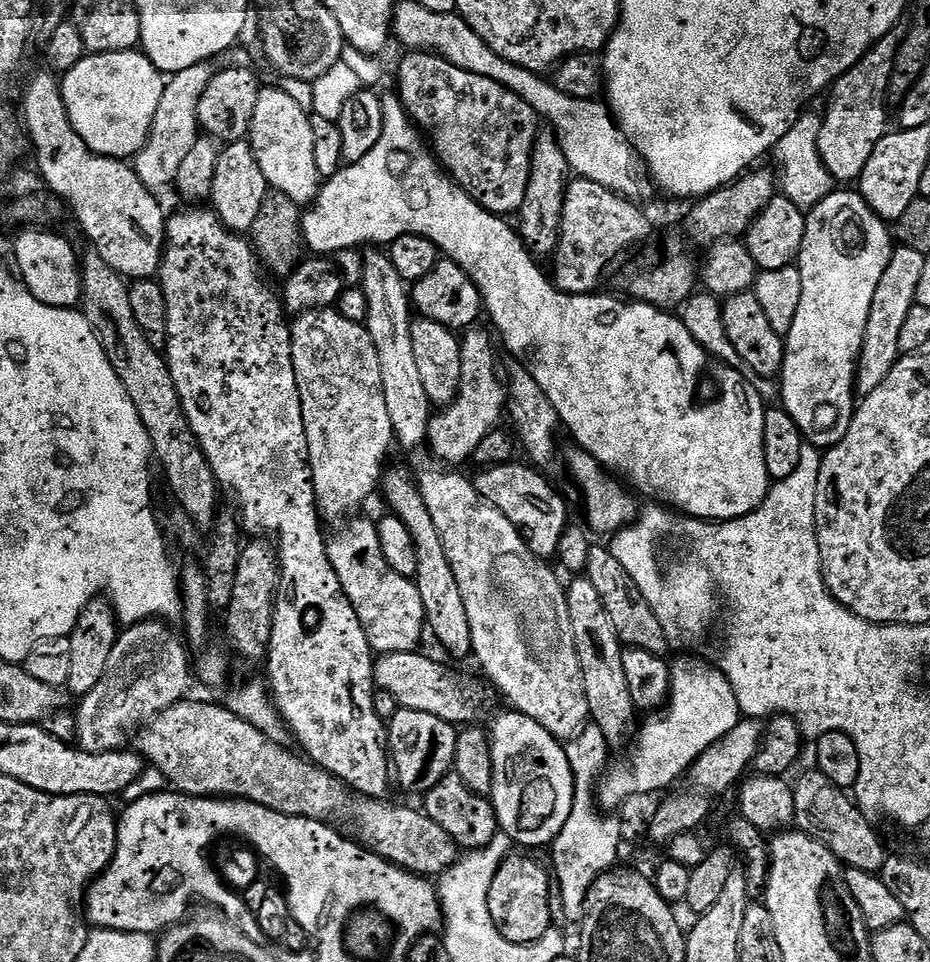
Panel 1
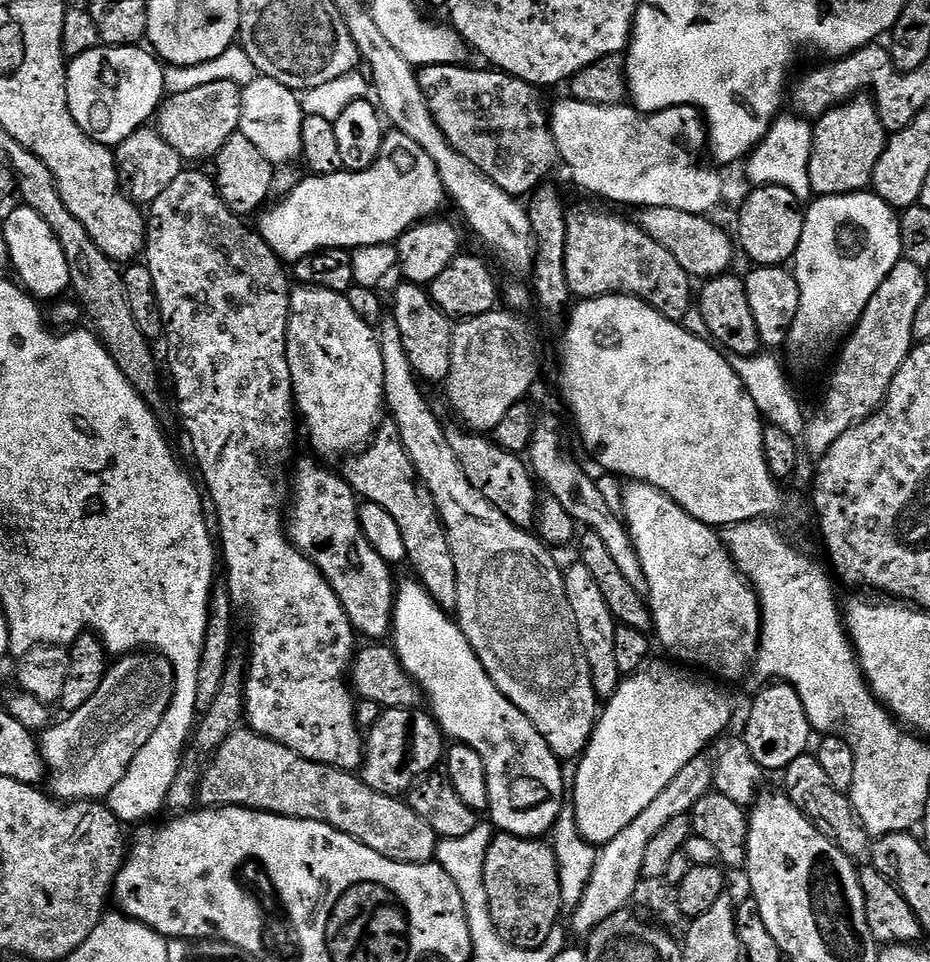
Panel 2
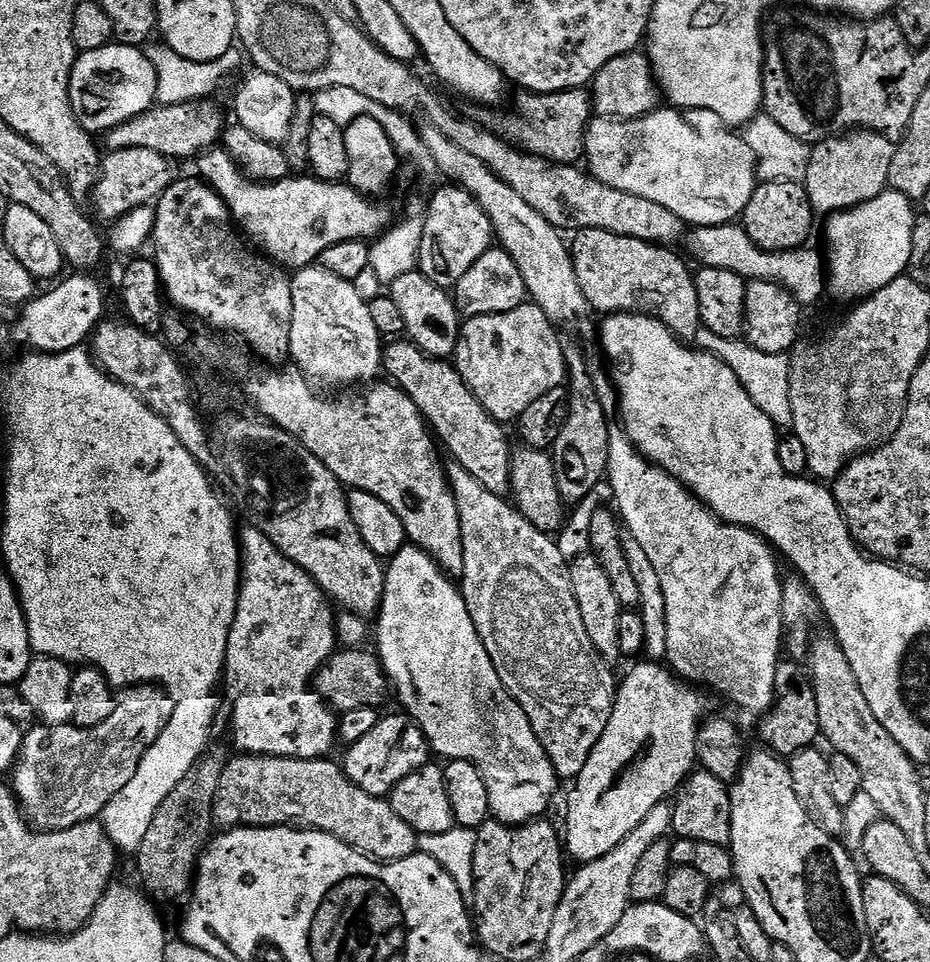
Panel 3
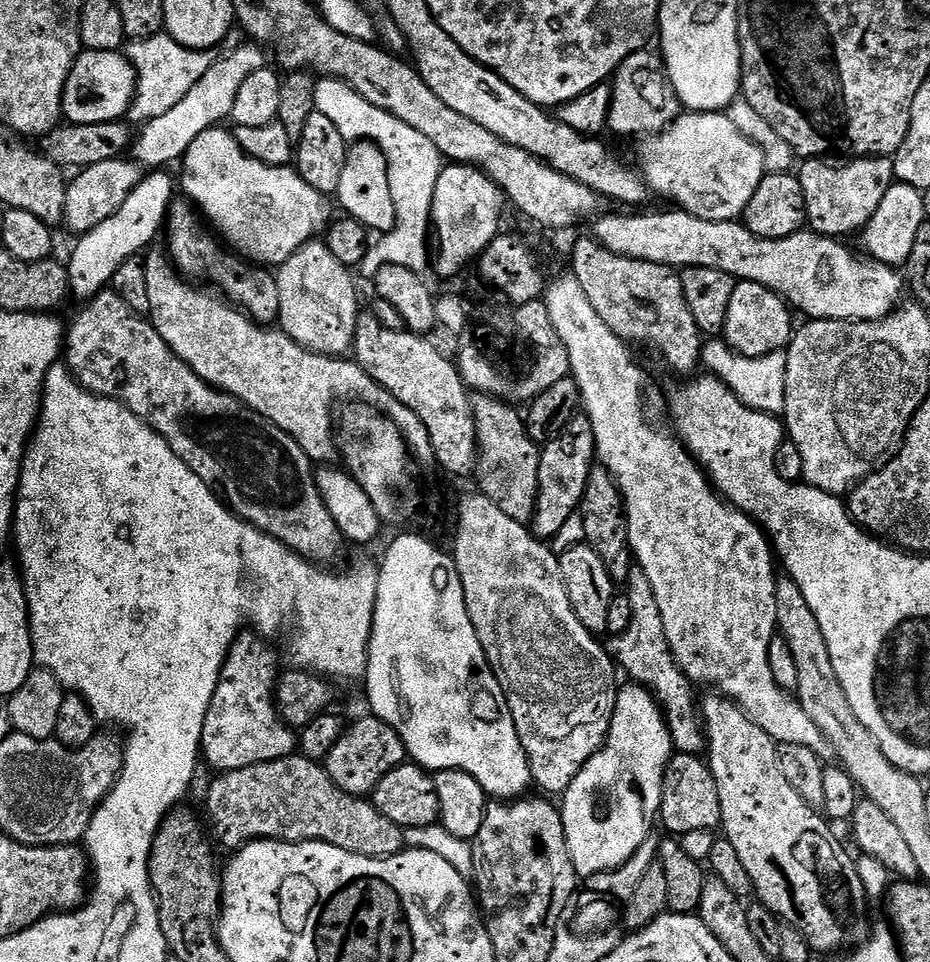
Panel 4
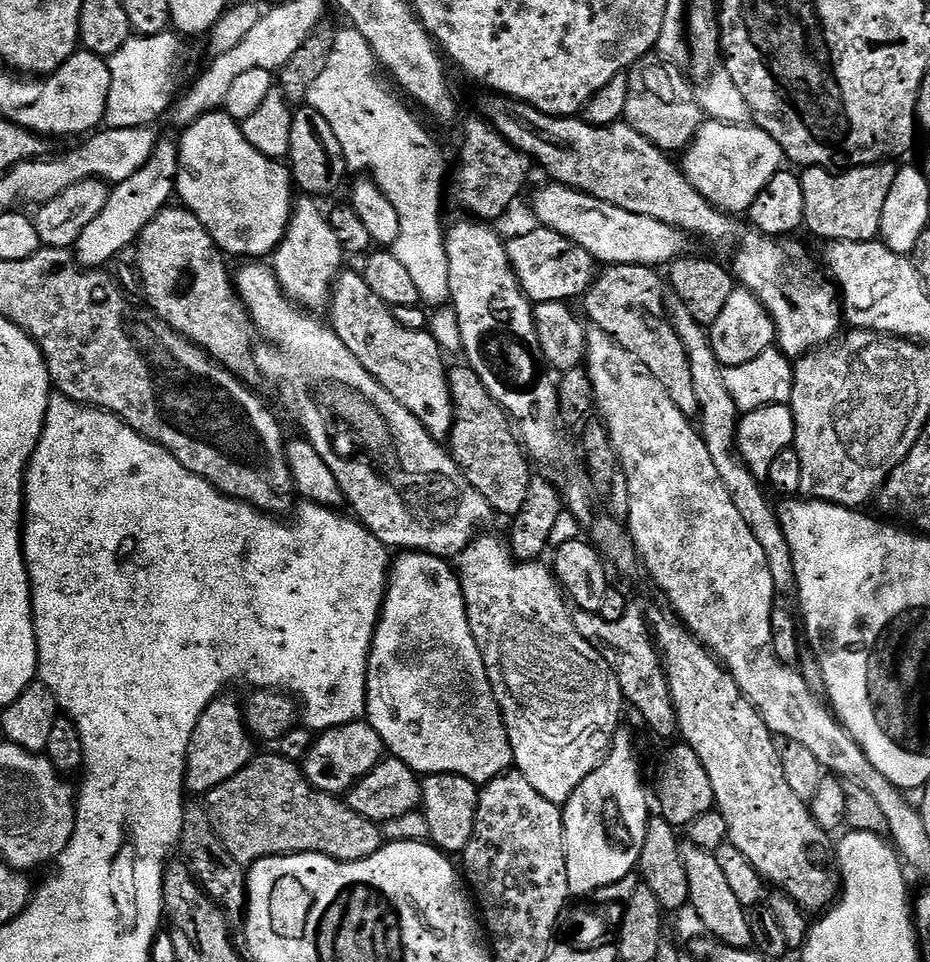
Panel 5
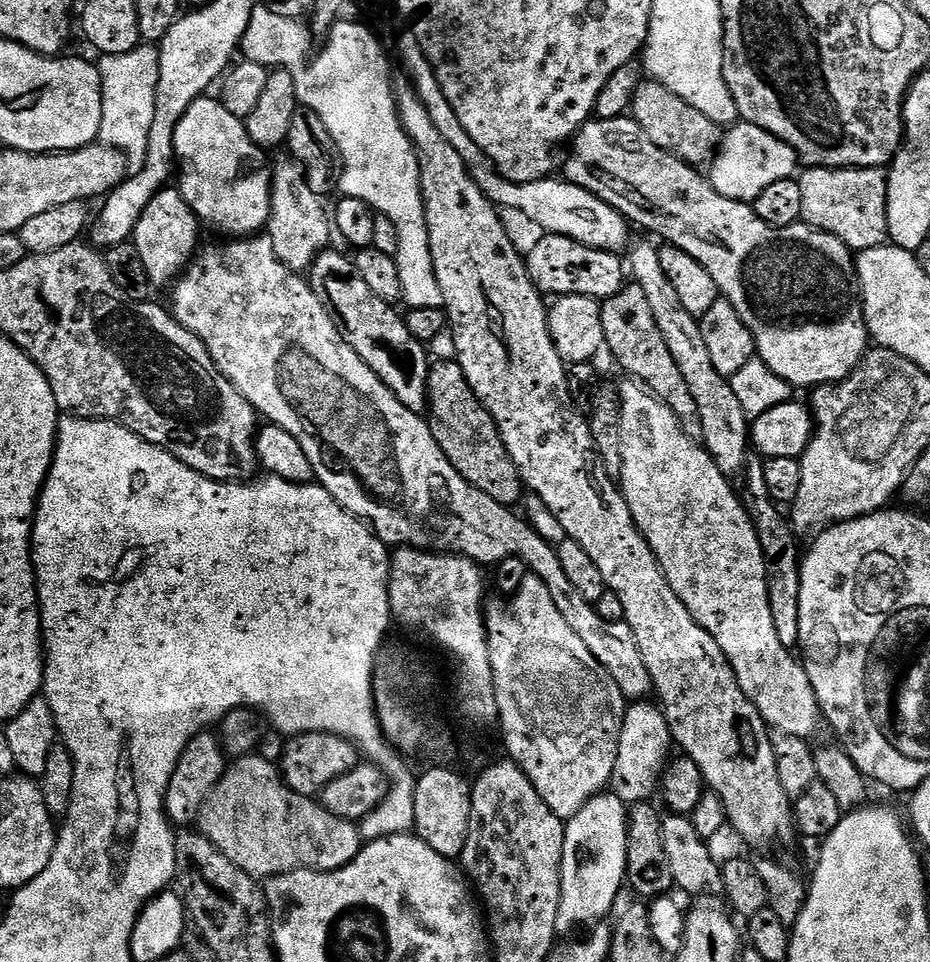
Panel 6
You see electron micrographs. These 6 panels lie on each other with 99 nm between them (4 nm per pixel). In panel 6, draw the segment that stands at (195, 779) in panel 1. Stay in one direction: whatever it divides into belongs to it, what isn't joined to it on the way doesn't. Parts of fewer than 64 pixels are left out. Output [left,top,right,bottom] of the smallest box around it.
[198,754,360,878]

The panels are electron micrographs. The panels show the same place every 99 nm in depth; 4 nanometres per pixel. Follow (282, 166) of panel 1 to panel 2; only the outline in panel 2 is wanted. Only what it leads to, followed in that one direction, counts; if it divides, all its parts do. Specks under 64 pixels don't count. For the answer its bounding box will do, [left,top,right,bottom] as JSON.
[240,75,304,166]

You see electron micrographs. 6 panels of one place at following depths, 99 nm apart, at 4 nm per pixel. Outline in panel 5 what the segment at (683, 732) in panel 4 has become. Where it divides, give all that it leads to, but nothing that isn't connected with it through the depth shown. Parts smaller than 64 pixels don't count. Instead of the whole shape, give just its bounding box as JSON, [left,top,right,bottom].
[572,600,678,741]

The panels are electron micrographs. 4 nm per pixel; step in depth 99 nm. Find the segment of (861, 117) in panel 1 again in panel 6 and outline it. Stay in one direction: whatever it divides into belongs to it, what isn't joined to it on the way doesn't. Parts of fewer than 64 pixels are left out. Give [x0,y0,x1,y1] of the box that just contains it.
[799,167,889,252]

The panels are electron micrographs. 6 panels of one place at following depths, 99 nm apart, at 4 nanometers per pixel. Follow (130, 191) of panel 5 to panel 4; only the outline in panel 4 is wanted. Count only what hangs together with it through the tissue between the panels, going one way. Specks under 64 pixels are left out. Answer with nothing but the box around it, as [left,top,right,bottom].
[66,170,174,302]

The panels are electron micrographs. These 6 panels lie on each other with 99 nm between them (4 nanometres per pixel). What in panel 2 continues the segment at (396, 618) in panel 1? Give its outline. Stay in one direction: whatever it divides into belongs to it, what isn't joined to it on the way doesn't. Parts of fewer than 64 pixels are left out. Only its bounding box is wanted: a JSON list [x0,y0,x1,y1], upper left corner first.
[286,460,394,642]

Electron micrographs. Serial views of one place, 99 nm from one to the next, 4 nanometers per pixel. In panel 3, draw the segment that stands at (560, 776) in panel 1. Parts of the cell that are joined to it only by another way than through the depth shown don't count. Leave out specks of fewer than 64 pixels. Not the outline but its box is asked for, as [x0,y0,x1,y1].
[374,546,558,824]

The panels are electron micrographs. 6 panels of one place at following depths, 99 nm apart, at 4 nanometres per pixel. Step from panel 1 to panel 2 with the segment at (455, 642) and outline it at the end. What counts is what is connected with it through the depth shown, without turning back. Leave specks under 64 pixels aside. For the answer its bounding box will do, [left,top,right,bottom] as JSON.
[343,422,458,613]

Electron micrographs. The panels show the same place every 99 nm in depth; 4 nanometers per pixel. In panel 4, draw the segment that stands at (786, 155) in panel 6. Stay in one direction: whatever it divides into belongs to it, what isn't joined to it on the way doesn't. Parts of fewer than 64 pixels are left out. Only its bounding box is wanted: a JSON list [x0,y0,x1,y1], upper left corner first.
[638,111,766,221]

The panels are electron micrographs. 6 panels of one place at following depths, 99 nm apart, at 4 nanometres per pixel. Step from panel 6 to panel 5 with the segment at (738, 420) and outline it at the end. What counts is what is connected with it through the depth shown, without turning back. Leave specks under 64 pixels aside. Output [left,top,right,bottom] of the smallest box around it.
[667,298,797,597]

